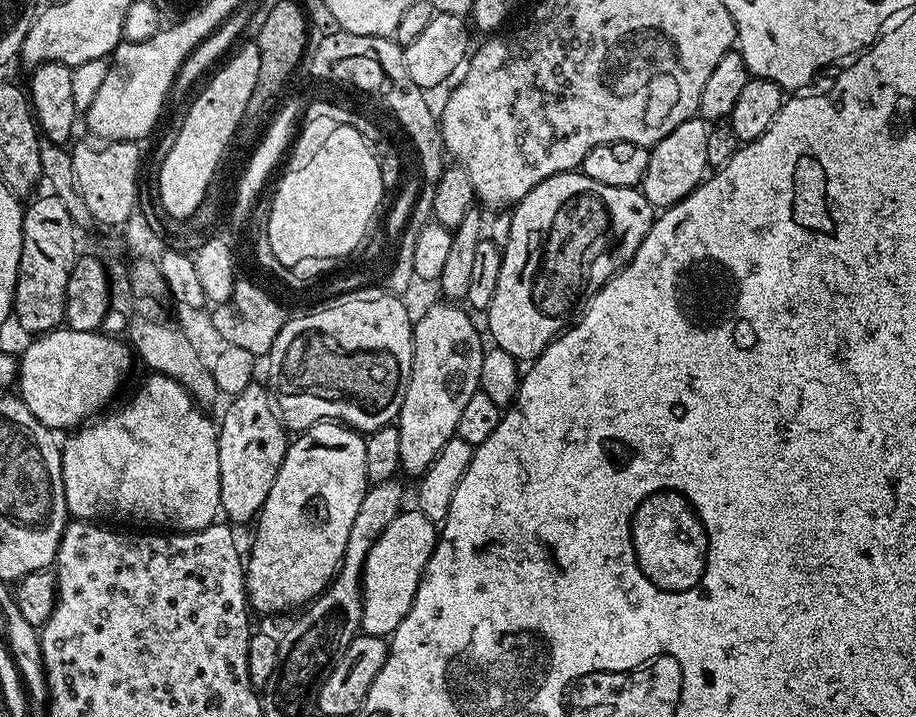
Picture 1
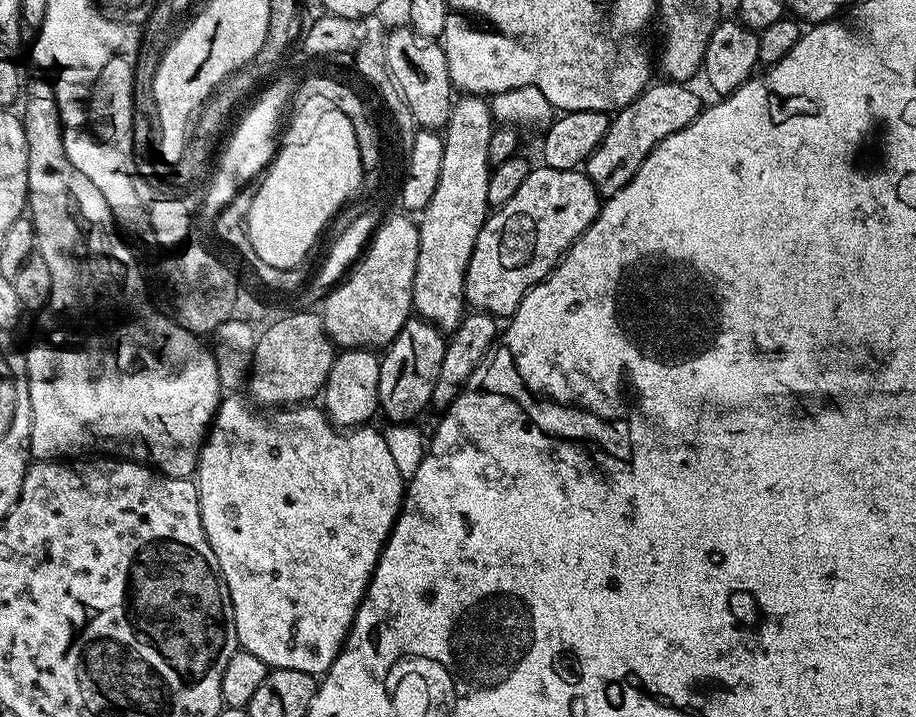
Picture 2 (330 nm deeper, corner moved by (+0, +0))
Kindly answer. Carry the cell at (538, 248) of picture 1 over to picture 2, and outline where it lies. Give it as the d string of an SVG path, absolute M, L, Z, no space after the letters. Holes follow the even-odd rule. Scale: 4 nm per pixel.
M533 167L510 202L499 205L481 226L478 242L474 242L474 254L470 254L470 262L466 266L465 301L475 311L488 312L497 318L510 318L518 310L525 294L551 274L569 246L591 226L600 212L601 203L600 193L583 170Z

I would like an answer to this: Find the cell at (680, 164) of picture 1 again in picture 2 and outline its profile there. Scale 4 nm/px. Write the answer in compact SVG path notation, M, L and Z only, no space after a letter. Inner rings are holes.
M684 82L663 83L653 83L638 98L634 98L634 102L619 109L609 119L602 142L598 142L598 146L584 161L582 170L601 197L607 198L622 190L622 186L626 186L626 182L630 182L630 178L638 174L642 162L646 162L646 158L654 150L654 146L662 142L662 138L670 138L670 134L690 126L690 122L698 118L702 110L698 94L694 94L694 90L690 90Z

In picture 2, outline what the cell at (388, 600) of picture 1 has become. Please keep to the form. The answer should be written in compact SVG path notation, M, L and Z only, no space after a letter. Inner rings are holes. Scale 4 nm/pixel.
M228 394L221 399L208 435L200 445L200 460L196 463L194 473L194 483L200 499L202 526L206 530L210 550L214 550L214 558L218 558L218 566L222 570L232 599L236 638L243 651L262 658L262 662L267 664L269 669L289 668L323 674L336 661L336 656L344 647L344 639L352 629L358 606L362 602L368 583L372 580L372 571L376 569L384 544L400 516L406 477L398 474L398 466L386 447L386 438L379 427L376 429L372 428L373 426L361 426L341 430L328 419L323 407L281 406L275 410L261 410L254 406L251 399L243 400L238 395L240 394Z

